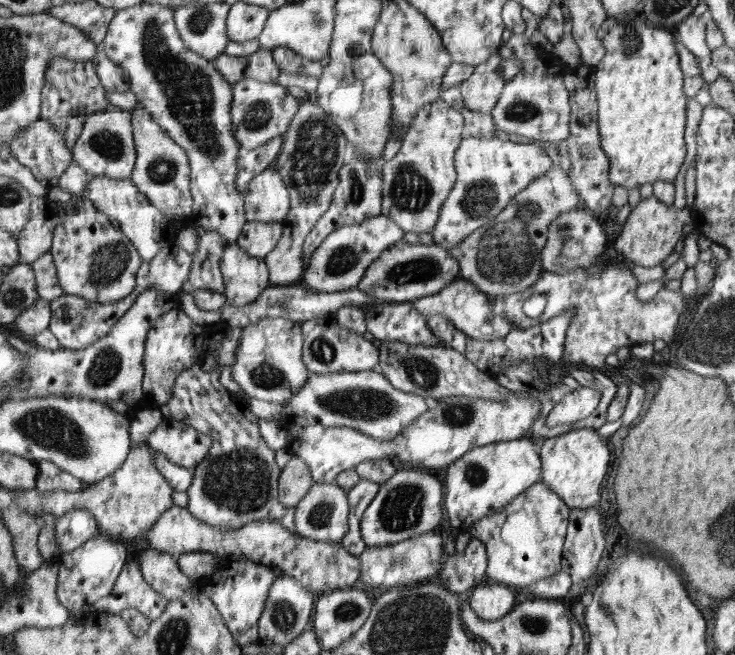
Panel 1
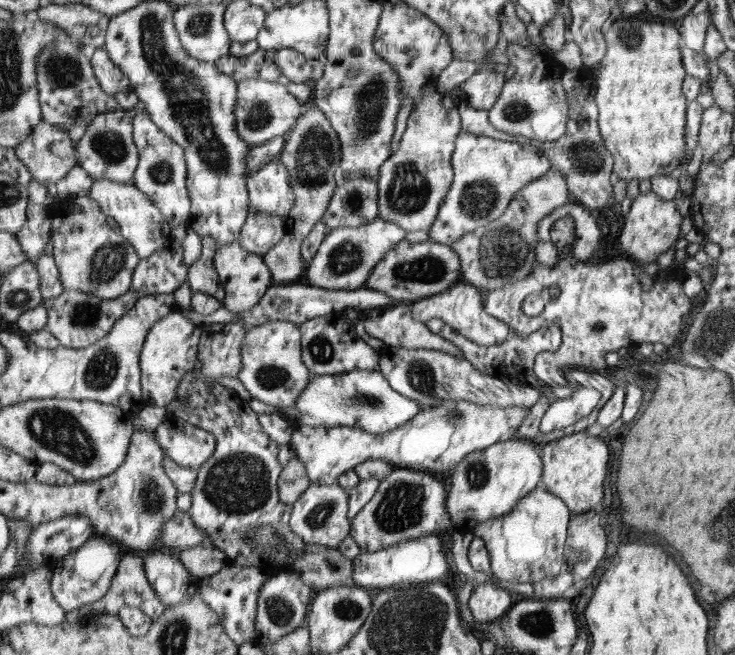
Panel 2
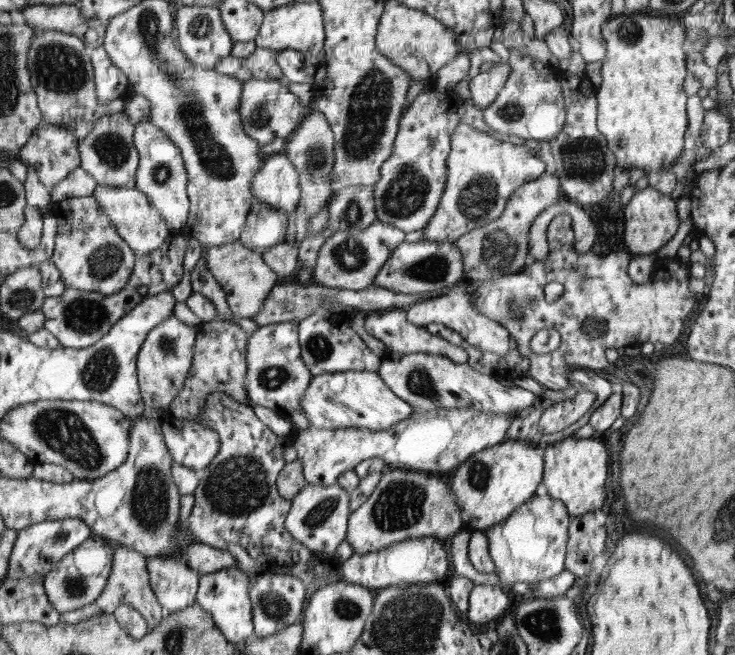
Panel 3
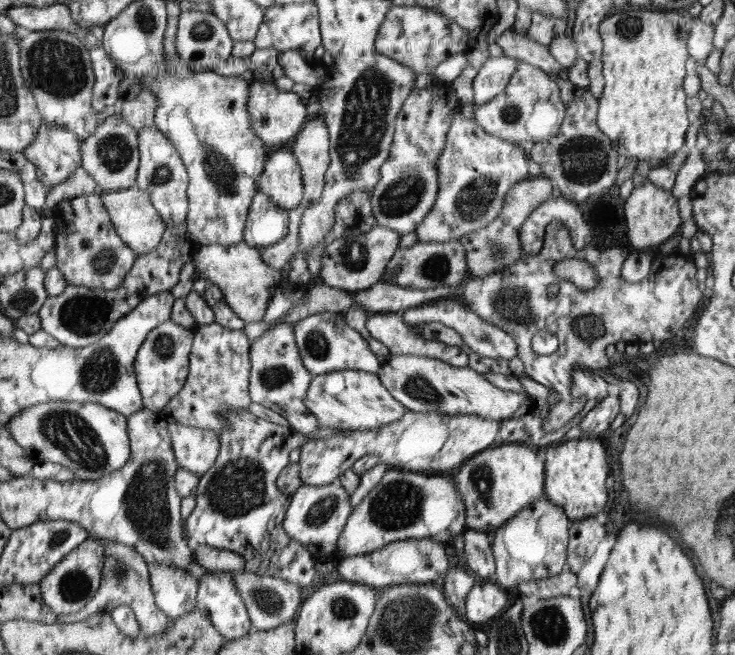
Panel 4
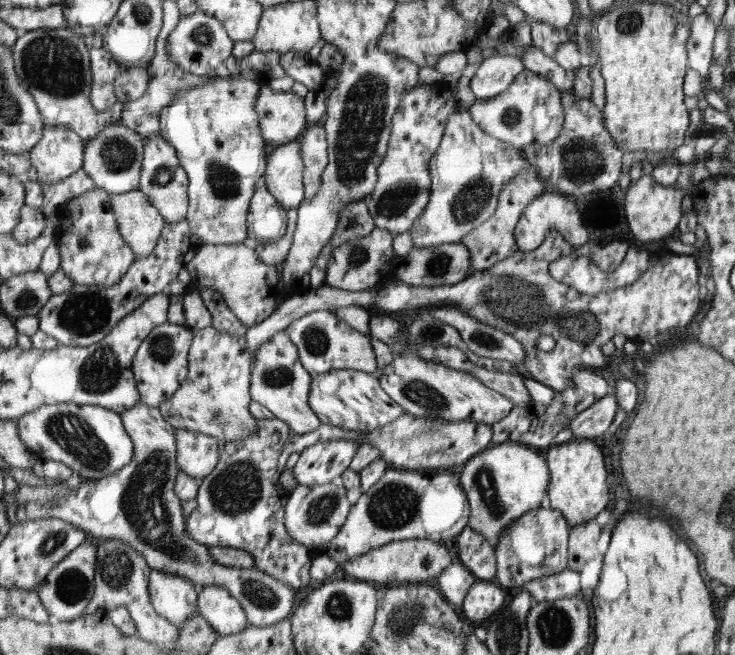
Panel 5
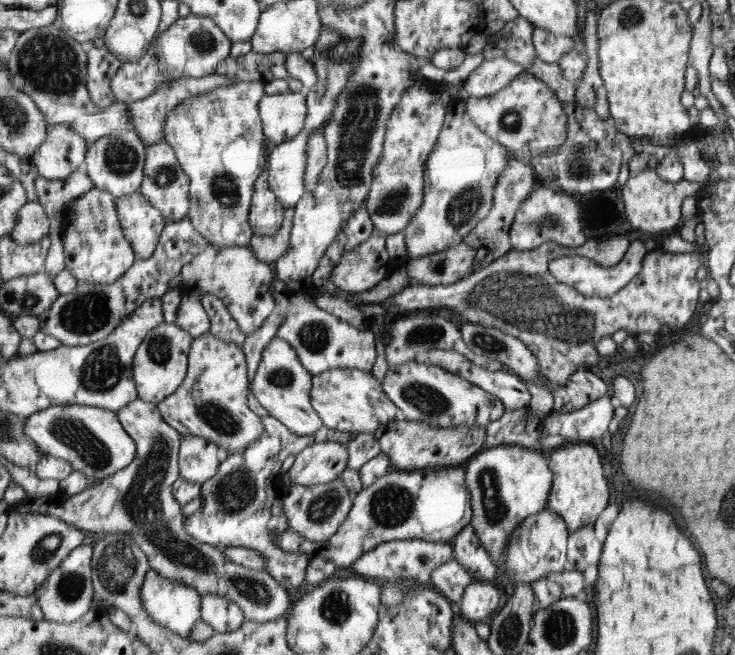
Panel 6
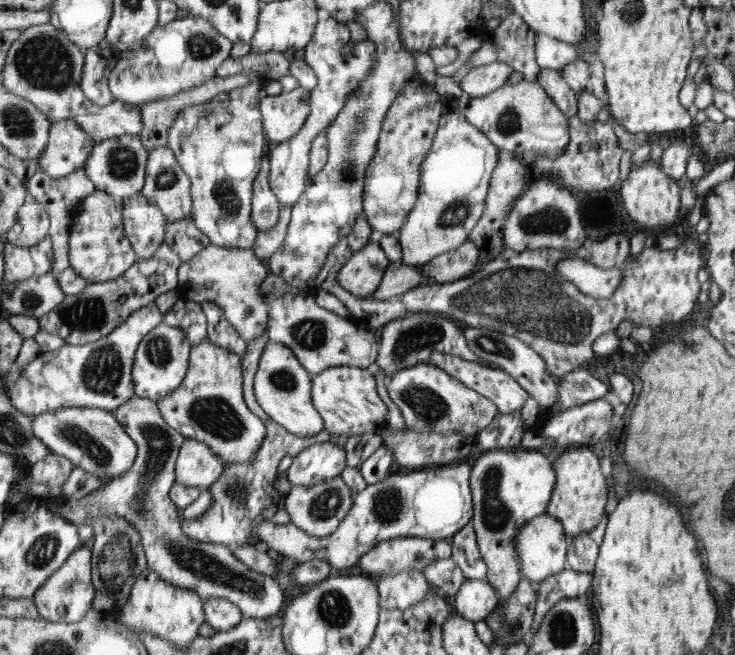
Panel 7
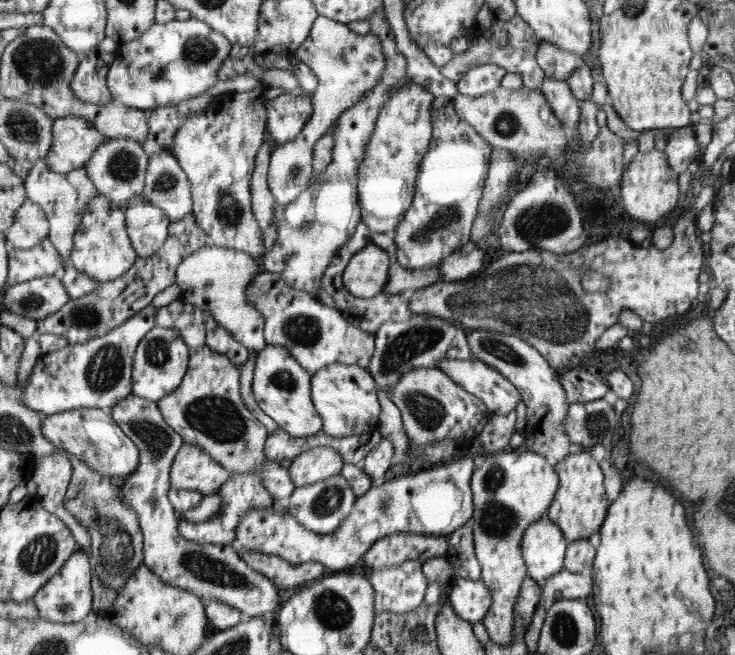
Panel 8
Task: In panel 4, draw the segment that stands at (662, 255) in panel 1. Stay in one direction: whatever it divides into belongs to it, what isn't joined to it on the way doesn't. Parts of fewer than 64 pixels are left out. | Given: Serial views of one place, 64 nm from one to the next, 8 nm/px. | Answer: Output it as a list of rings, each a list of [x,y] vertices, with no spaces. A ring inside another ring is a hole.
[[[647,179],[642,186],[633,188],[625,202],[624,212],[630,248],[638,251],[658,246],[668,240],[670,236],[676,235],[682,222],[682,218],[678,214],[678,199],[671,190],[662,190]]]

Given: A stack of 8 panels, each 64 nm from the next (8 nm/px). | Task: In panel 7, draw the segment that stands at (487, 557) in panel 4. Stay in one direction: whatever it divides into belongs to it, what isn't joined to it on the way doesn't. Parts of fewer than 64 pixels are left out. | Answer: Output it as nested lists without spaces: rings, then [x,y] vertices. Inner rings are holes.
[[[470,524],[458,530],[454,538],[450,539],[453,546],[454,563],[460,567],[464,578],[470,580],[486,579],[486,564],[478,549],[474,527]]]

